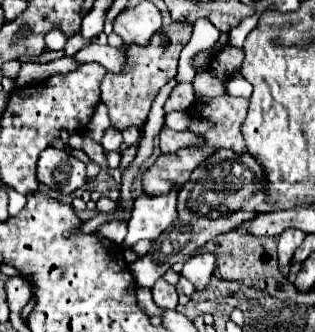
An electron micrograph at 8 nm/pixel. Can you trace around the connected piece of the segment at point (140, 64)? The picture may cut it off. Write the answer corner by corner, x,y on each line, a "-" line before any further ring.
187,20
171,22
169,26
163,26
155,36
151,36
149,44
139,48
137,44
123,44
127,62
121,72
107,72
101,82
101,102
109,110
111,126
117,130
125,130
129,126
143,126
147,120
147,114
151,110
153,98
157,92
167,84
169,78
177,76
177,62
179,52
189,42
193,34
193,24

